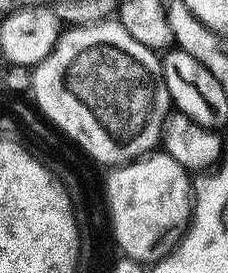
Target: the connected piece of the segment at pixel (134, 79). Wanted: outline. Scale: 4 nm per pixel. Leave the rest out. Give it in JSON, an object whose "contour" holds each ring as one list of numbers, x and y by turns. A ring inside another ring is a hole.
{"contour":[[118,21,69,26,48,55,52,59,74,59,64,73,64,87,74,99,82,101,84,109,96,119,114,147,134,143,134,139,144,135,146,125,148,129,154,129,154,117,163,115,166,118,173,110,160,65,161,56,142,45,142,41,134,41],[94,43,104,43,104,59,74,59,78,53,82,53,82,57,88,55,84,49,90,49]]}

